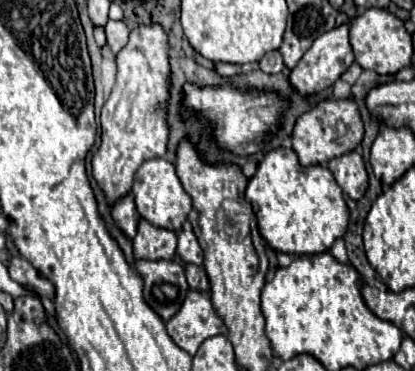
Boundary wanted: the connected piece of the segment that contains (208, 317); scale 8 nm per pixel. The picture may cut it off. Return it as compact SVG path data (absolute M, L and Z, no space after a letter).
M188 291L180 311L166 323L166 331L180 349L194 355L204 339L226 333L226 325L216 315L208 293Z

